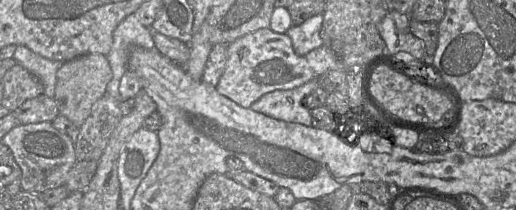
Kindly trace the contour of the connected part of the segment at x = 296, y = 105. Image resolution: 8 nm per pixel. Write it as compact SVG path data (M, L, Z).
M313 79L293 89L275 90L264 94L249 108L277 120L312 126L306 99L317 87L318 80Z

